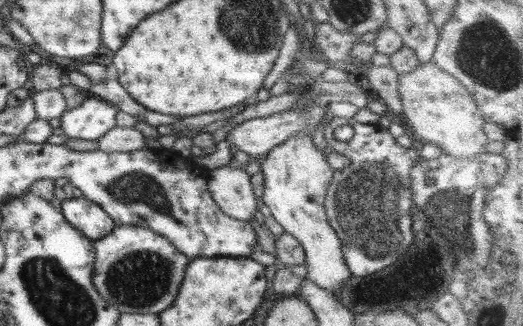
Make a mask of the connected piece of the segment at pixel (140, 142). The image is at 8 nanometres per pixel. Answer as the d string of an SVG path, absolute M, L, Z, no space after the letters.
M114 126L98 142L98 150L107 153L130 153L146 148L143 133L135 127Z

